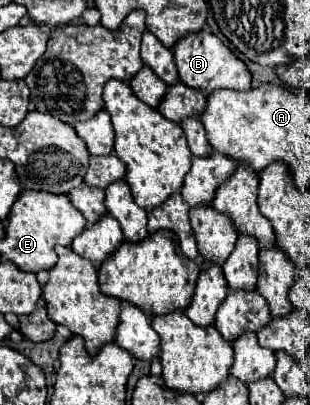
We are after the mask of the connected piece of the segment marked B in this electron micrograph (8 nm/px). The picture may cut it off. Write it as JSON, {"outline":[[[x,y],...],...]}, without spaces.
{"outline":[[[200,31],[182,37],[174,47],[174,61],[178,67],[178,77],[186,87],[200,89],[204,95],[210,95],[216,89],[234,89],[248,91],[252,89],[252,77],[246,65],[212,33]]]}

